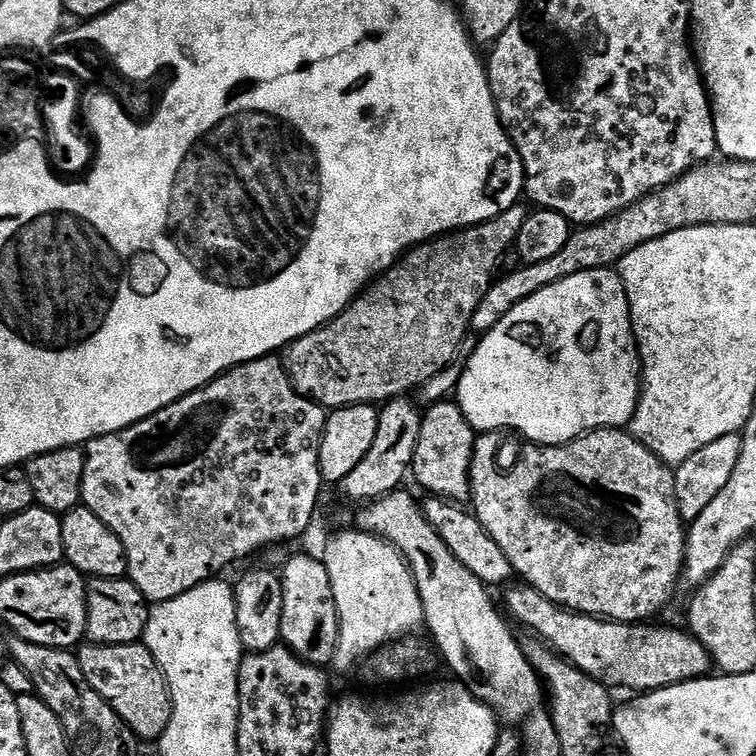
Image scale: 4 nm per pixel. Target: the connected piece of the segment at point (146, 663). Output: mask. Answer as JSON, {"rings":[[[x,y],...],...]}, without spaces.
{"rings":[[[88,642],[79,649],[78,659],[86,682],[128,723],[128,730],[133,737],[140,739],[141,736],[144,740],[159,741],[170,722],[172,695],[166,678],[148,647],[142,642],[135,644]]]}

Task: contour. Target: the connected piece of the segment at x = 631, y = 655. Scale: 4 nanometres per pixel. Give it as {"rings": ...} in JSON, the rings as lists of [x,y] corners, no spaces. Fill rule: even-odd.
{"rings":[[[523,582],[517,585],[517,588],[507,589],[504,604],[502,600],[503,611],[522,627],[529,628],[533,637],[539,638],[569,664],[609,689],[629,688],[632,694],[657,692],[659,688],[699,680],[713,671],[708,651],[683,627],[648,628],[652,626],[617,624],[598,616],[584,616],[550,602],[550,598],[543,596],[537,588],[529,588]]]}

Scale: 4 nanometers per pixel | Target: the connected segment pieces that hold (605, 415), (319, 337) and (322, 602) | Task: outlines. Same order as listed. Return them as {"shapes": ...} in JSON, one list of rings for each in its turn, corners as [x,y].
{"shapes":[[[[609,266],[579,272],[538,290],[538,294],[518,302],[518,306],[514,306],[514,310],[510,310],[510,314],[506,314],[506,318],[502,318],[502,322],[498,322],[498,326],[483,333],[479,340],[480,345],[473,350],[468,365],[466,363],[463,365],[460,381],[456,383],[454,393],[454,403],[460,407],[462,414],[466,414],[466,422],[470,422],[470,426],[476,429],[477,433],[503,433],[504,428],[509,428],[512,432],[521,432],[533,445],[555,446],[577,440],[585,432],[592,432],[595,428],[623,429],[631,421],[632,415],[636,413],[636,404],[640,401],[642,369],[636,347],[636,337],[632,335],[632,315],[628,305],[626,286],[615,267]]],[[[517,202],[513,208],[492,220],[461,228],[459,232],[450,232],[408,249],[395,266],[376,277],[329,324],[298,338],[283,349],[284,369],[292,389],[321,408],[331,410],[355,404],[380,406],[403,397],[411,388],[419,389],[427,380],[434,378],[438,370],[457,359],[456,351],[464,335],[469,335],[474,310],[478,310],[478,302],[482,302],[486,290],[492,285],[500,260],[515,245],[518,230],[522,230],[522,222],[526,222],[528,214],[529,209]]],[[[292,556],[284,564],[280,576],[282,586],[282,626],[280,639],[299,660],[317,666],[331,665],[340,644],[338,610],[334,606],[334,586],[326,574],[323,559],[312,556]]]]}

